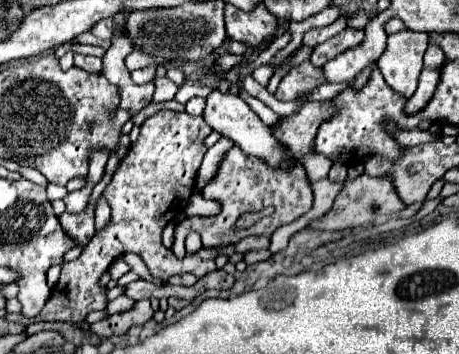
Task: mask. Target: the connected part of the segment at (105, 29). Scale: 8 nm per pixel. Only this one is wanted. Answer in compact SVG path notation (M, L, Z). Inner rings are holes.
M104 18L100 24L96 24L92 34L102 38L102 40L108 40L112 36L112 30L114 30L114 20L112 18Z

